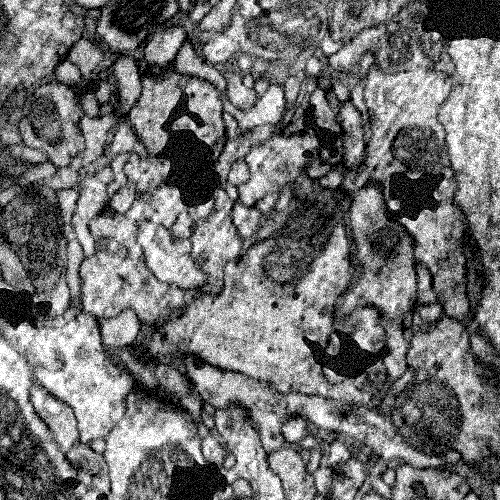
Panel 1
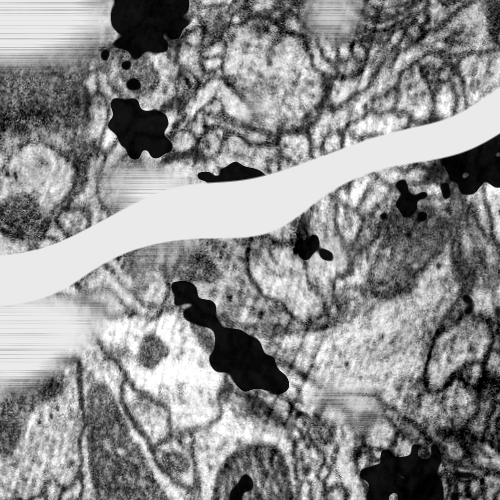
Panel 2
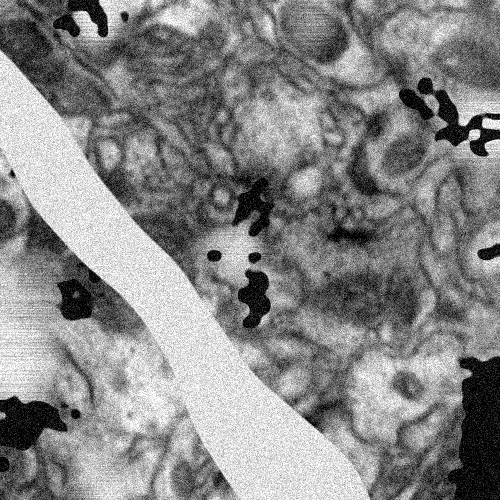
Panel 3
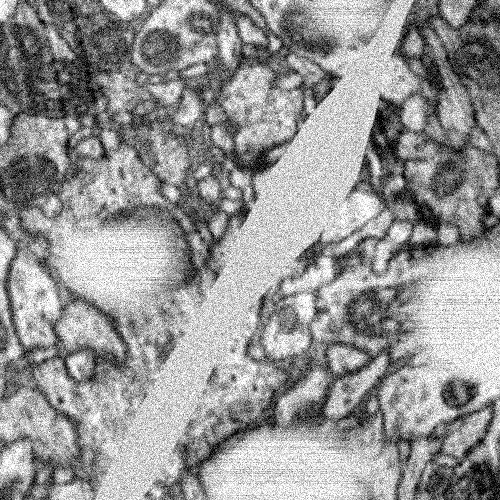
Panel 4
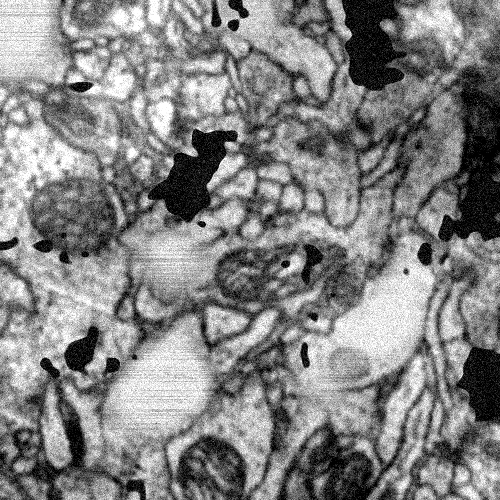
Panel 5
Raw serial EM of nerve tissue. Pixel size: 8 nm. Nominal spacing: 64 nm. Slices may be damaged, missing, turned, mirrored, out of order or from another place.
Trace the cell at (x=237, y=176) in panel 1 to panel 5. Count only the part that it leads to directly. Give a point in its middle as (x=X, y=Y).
(x=144, y=166)

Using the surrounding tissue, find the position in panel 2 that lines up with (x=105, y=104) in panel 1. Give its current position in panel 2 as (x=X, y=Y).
(x=198, y=51)

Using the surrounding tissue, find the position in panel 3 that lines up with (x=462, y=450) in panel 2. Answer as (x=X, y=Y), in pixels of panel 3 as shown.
(x=61, y=490)

